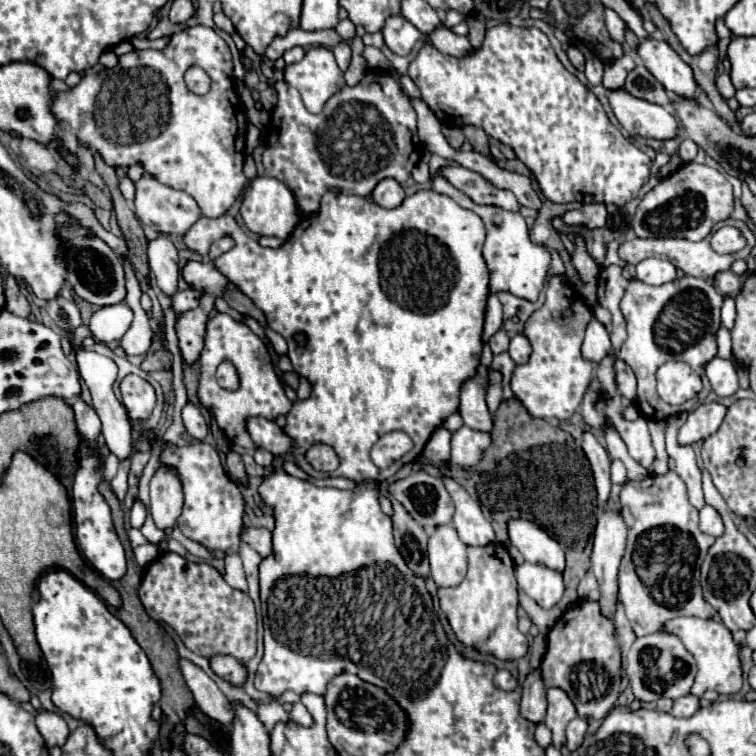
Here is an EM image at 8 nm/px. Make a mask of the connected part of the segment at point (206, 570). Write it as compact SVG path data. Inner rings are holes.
M165 550L145 568L145 576L139 586L139 598L141 598L147 614L155 622L163 620L167 626L171 626L179 634L183 644L195 654L201 654L205 658L213 658L217 654L233 656L241 664L247 664L255 656L255 606L253 606L253 600L245 592L231 588L213 566L189 562L183 556Z

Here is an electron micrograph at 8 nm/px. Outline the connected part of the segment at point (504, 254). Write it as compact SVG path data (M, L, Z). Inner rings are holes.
M435 176L433 178L433 192L453 198L457 204L461 204L467 210L473 210L485 222L487 238L485 238L485 244L483 244L483 258L485 258L485 264L487 264L489 274L491 274L489 292L491 294L511 292L511 294L515 294L519 298L535 302L539 292L541 292L541 288L543 288L543 284L545 284L545 276L549 272L551 256L549 256L545 246L537 246L537 244L533 244L529 240L529 230L527 230L525 218L521 214L507 212L503 208L487 208L487 206L475 204L461 190L453 188L443 176Z

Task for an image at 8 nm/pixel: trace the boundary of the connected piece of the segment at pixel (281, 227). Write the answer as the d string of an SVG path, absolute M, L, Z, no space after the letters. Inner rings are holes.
M257 176L251 182L247 194L243 196L241 216L243 216L245 226L251 232L255 232L259 236L275 236L281 240L285 240L291 234L291 230L295 228L295 224L299 220L297 202L295 202L293 192L283 182L279 182L277 178L271 178L271 176Z

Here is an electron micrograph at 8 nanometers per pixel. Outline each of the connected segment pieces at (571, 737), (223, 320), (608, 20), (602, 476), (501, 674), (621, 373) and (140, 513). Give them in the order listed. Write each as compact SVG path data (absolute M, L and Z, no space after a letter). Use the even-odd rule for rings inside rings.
M573 718L567 726L567 748L573 752L581 746L583 738L585 738L585 732L587 732L587 720L583 718Z
M221 312L207 322L205 348L199 356L197 396L199 396L199 404L205 406L215 416L215 422L227 434L231 444L237 444L245 450L253 450L253 440L249 432L245 432L245 424L243 424L245 416L265 416L267 420L275 420L279 414L287 414L291 408L291 400L287 398L285 388L275 372L269 346L257 334L253 334L249 326ZM225 360L237 366L241 378L241 386L233 392L223 390L215 380L215 370Z
M605 8L605 26L609 30L611 40L623 44L625 42L625 22L619 18L619 14L615 10Z
M587 432L583 436L583 450L585 450L585 454L587 454L589 462L591 462L591 468L593 468L599 508L603 508L607 504L607 500L609 500L609 494L611 494L611 478L609 478L611 458L609 458L607 450L599 444L595 434L591 434L591 432Z
M499 670L495 674L495 686L501 690L517 690L517 680L507 672L507 670Z
M621 358L615 360L615 370L617 370L617 384L621 388L621 394L633 402L637 398L637 380L633 370Z
M135 500L133 508L131 508L131 526L133 528L141 528L143 522L145 522L145 516L147 516L147 510L143 506L141 500Z

